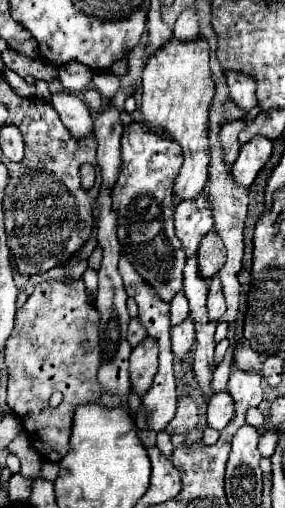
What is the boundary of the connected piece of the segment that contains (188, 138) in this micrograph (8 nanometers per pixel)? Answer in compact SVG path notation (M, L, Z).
M171 37L153 55L149 55L143 77L141 77L143 101L141 113L145 125L151 129L161 129L165 137L177 141L183 147L183 167L175 179L175 195L185 199L195 199L207 181L209 169L209 109L215 95L215 81L209 69L209 43L203 37L191 41L179 41Z

